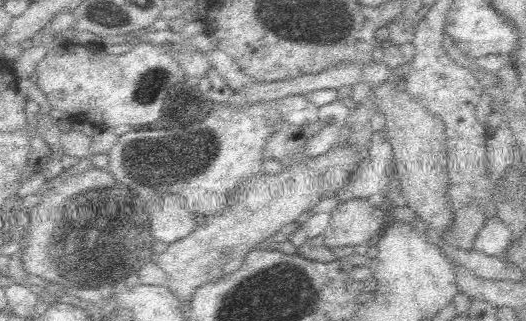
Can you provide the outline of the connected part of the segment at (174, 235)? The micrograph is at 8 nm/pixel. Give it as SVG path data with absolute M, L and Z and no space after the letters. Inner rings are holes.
M167 194L165 199L157 200L147 207L151 215L151 237L163 243L173 243L183 239L193 231L192 213L185 208L179 195Z

